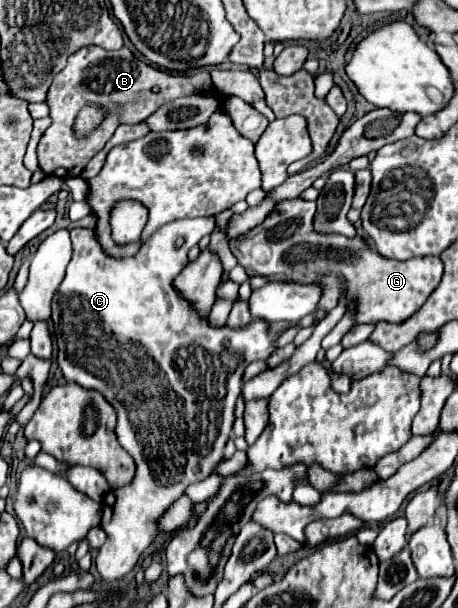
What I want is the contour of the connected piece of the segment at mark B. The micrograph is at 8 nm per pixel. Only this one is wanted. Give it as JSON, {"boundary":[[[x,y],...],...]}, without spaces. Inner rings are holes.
{"boundary":[[[95,45],[81,47],[67,59],[65,69],[59,71],[57,81],[53,81],[53,85],[47,91],[45,103],[49,105],[51,125],[43,133],[37,147],[39,167],[43,169],[43,173],[57,177],[69,177],[75,169],[77,175],[81,175],[91,157],[97,155],[113,137],[119,123],[137,125],[143,119],[147,119],[159,105],[183,95],[201,93],[207,87],[211,87],[211,77],[207,71],[199,71],[195,75],[179,75],[155,69],[139,61],[127,47],[121,47],[119,51],[105,51]],[[153,85],[159,85],[161,91],[153,93]],[[93,103],[101,103],[105,109],[113,109],[113,117],[109,115],[105,121],[101,121],[101,125],[93,133],[89,133],[89,137],[77,137],[73,133],[73,121],[77,119],[77,113],[83,109],[83,105]]]}

